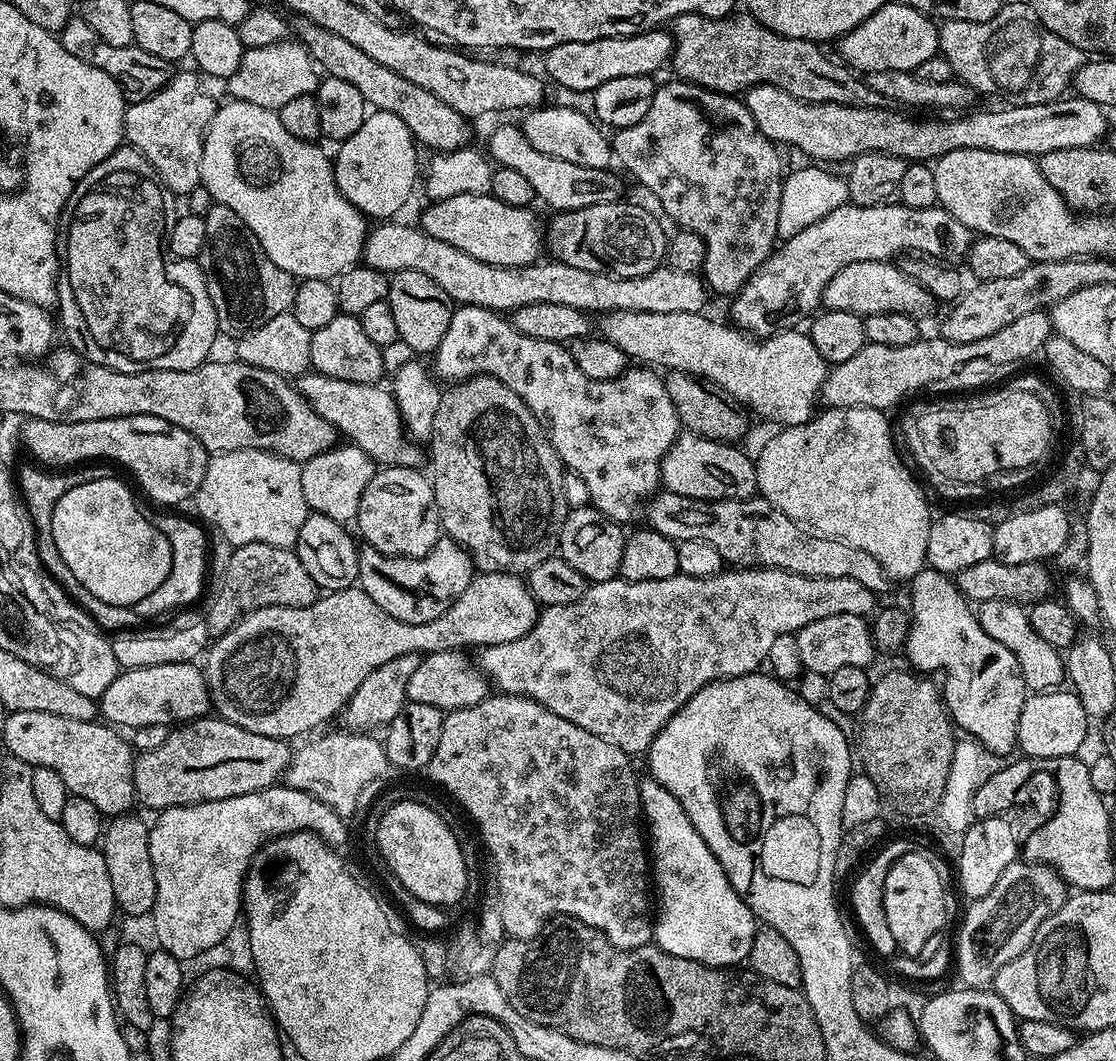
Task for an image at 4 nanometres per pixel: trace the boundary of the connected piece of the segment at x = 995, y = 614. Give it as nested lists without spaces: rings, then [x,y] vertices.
[[[991,600],[979,604],[975,614],[982,630],[986,630],[990,638],[1002,642],[1014,654],[1020,674],[1029,689],[1056,690],[1063,685],[1060,683],[1065,683],[1065,657],[1061,649],[1050,646],[1046,638],[1038,638],[1038,634],[1034,634],[1034,626],[1028,617],[1029,609],[1025,605],[1018,604],[1015,600]]]

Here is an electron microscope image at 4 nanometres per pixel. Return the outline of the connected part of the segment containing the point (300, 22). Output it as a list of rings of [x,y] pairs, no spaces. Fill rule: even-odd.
[[[293,15],[290,20],[290,32],[327,75],[342,78],[342,82],[350,82],[350,86],[356,87],[369,109],[389,112],[402,118],[417,145],[424,147],[425,144],[426,147],[433,148],[431,151],[436,154],[469,147],[471,140],[468,139],[472,136],[472,128],[468,125],[471,124],[469,117],[458,114],[454,106],[446,106],[446,102],[430,94],[430,90],[414,86],[414,82],[402,78],[402,74],[394,74],[394,70],[382,66],[382,62],[374,62],[374,58],[362,54],[358,46],[350,46],[346,38],[330,34],[330,30],[310,22],[310,18]]]

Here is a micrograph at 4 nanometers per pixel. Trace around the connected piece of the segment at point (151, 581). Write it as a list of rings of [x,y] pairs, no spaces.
[[[100,476],[97,480],[84,478],[78,486],[66,490],[66,494],[62,494],[54,506],[52,533],[54,546],[62,562],[70,566],[71,573],[78,578],[78,582],[86,586],[95,597],[114,606],[131,608],[142,602],[142,598],[158,590],[166,574],[170,574],[170,542],[166,542],[164,535],[153,526],[147,515],[144,517],[140,513],[139,506],[132,501],[131,490],[112,476]]]

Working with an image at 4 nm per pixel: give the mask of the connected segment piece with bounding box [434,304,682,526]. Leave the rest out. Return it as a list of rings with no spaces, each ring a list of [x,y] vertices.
[[[461,304],[453,311],[450,326],[446,326],[446,334],[436,347],[434,359],[435,375],[441,381],[448,380],[444,382],[459,382],[467,380],[470,376],[482,375],[493,376],[506,382],[506,386],[510,386],[510,390],[514,390],[514,394],[518,394],[518,398],[526,402],[526,406],[540,421],[565,469],[585,482],[591,507],[597,508],[617,524],[628,526],[639,512],[641,515],[642,509],[661,487],[659,471],[644,471],[651,464],[653,467],[662,462],[662,458],[682,431],[674,403],[667,394],[663,375],[647,367],[636,366],[618,378],[586,378],[586,374],[578,370],[571,351],[565,345],[538,342],[538,338],[526,338],[526,334],[514,330],[511,319],[505,318],[501,313],[492,312],[489,308],[473,304]]]

